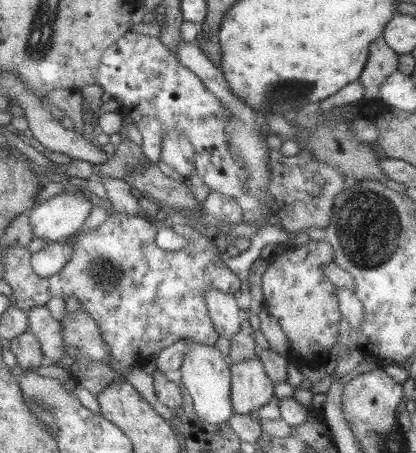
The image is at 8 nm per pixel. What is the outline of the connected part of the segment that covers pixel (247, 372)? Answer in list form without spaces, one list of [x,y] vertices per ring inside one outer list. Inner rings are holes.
[[[258,356],[229,364],[229,367],[232,411],[255,416],[259,407],[273,396],[273,381],[266,375]]]

